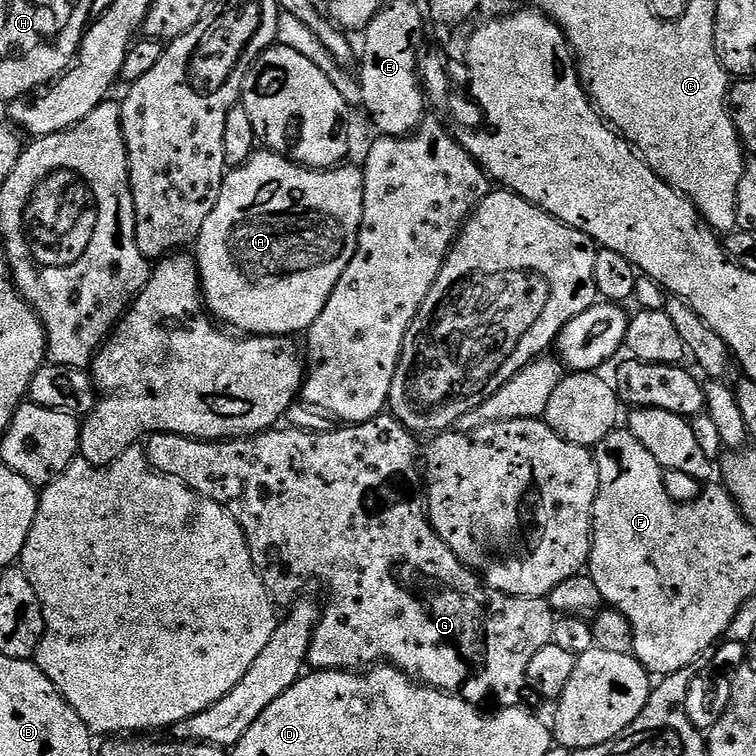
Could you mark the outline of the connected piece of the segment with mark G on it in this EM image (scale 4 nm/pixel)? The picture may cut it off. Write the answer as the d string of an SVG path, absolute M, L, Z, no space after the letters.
M381 414L375 416L372 420L366 421L364 424L340 426L340 429L338 429L337 432L335 432L335 430L326 432L303 432L302 430L298 430L291 426L284 426L279 430L262 432L259 436L246 436L238 440L230 440L227 442L205 442L202 440L192 440L188 436L170 434L169 432L157 432L147 437L146 445L148 444L148 448L146 447L146 455L150 467L156 472L159 472L160 475L170 476L173 480L180 480L187 488L194 490L199 496L205 496L207 500L213 500L218 506L222 506L232 515L234 522L238 522L238 526L244 531L244 537L246 538L248 549L250 550L250 558L254 562L257 572L259 572L262 579L264 579L266 590L271 594L273 601L275 601L277 605L288 606L301 599L303 592L300 591L302 591L311 580L321 580L321 582L328 587L328 601L323 601L320 621L314 630L314 638L310 642L310 650L308 651L308 664L311 665L313 669L321 672L354 672L385 664L397 668L399 672L405 672L406 675L411 676L413 680L427 687L437 688L439 692L447 692L449 694L461 696L467 704L474 704L477 706L496 704L492 706L515 708L523 701L520 699L523 698L524 692L526 693L526 689L528 688L528 667L530 666L530 658L534 658L534 654L538 654L538 650L542 650L542 646L552 643L552 631L554 630L558 617L556 613L552 611L552 607L549 606L547 599L533 598L531 596L505 596L503 592L490 591L483 579L481 579L477 573L473 572L468 565L463 564L454 554L454 550L450 550L450 546L446 542L442 542L442 538L433 530L432 523L428 521L426 500L422 495L422 472L418 467L418 452L416 456L416 440L417 437L409 432L407 428L403 428L392 415Z

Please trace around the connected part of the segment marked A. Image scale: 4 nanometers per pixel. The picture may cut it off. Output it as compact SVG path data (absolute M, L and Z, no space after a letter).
M260 150L250 157L247 164L240 168L233 168L225 175L222 190L218 194L218 202L210 218L206 218L206 226L202 226L200 237L196 239L194 245L194 259L196 269L200 271L200 290L205 309L221 325L250 336L291 337L296 334L292 332L307 333L308 327L318 318L318 314L322 314L334 286L338 286L338 278L342 278L346 266L350 266L350 258L354 258L354 250L358 246L358 234L362 226L362 206L364 205L364 174L359 167L348 167L337 166L327 170L301 168L300 165L287 160L286 157L277 156L275 152Z

